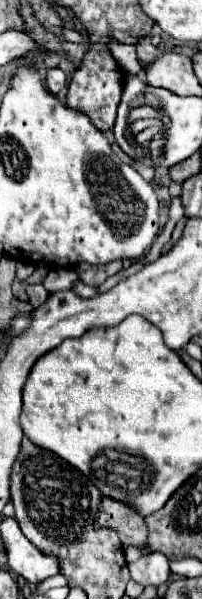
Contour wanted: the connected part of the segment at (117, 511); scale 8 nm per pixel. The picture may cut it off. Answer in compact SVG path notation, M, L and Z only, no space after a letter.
M103 499L99 515L97 515L97 527L109 527L117 531L123 547L135 545L141 549L147 549L147 525L141 515L135 515L125 503Z

